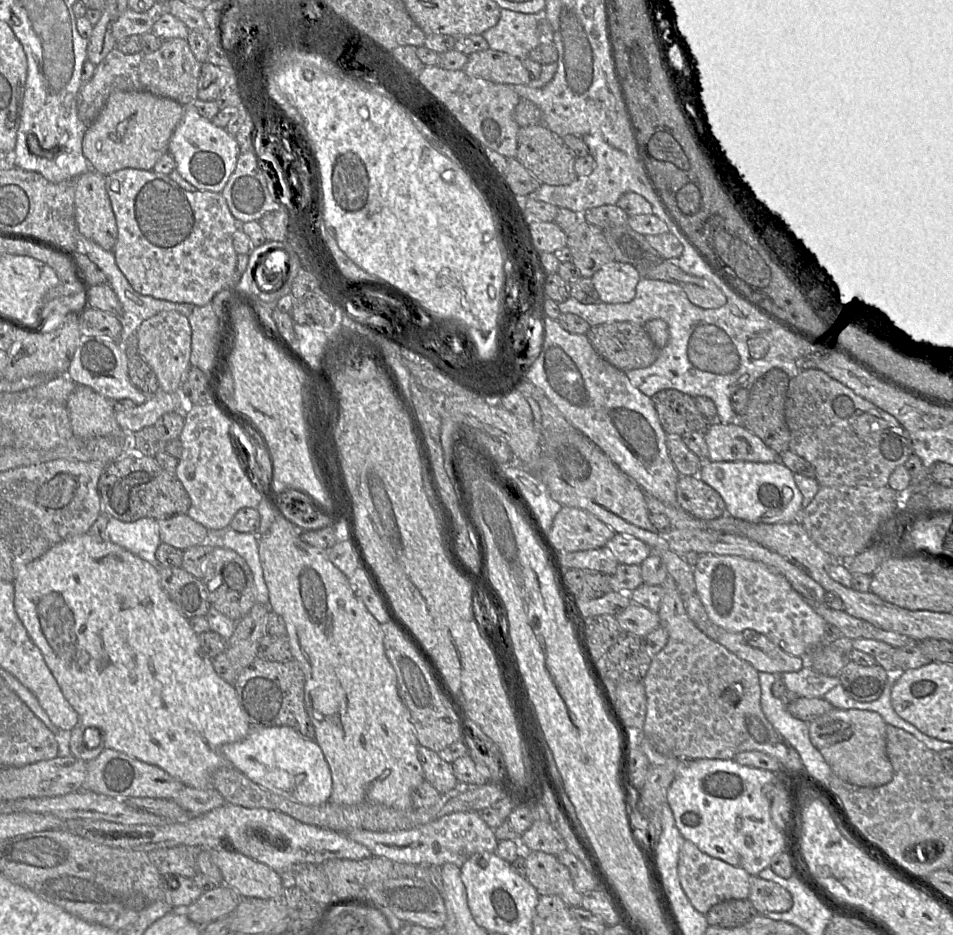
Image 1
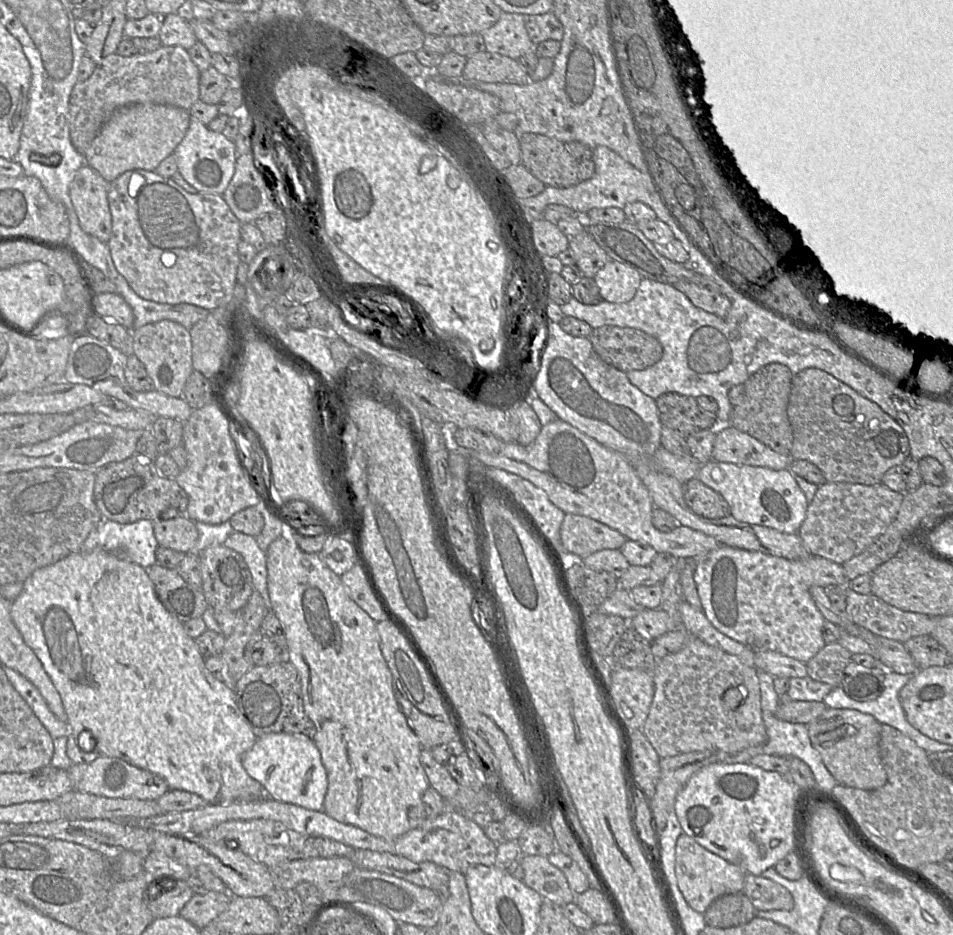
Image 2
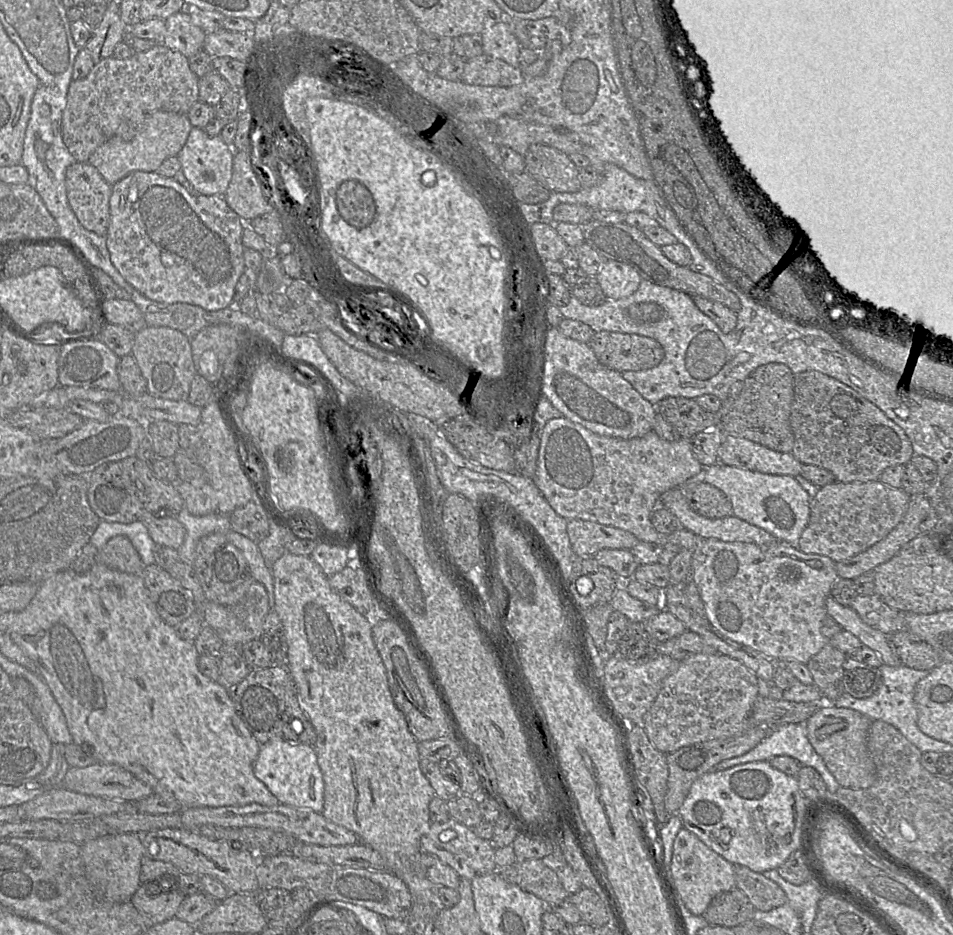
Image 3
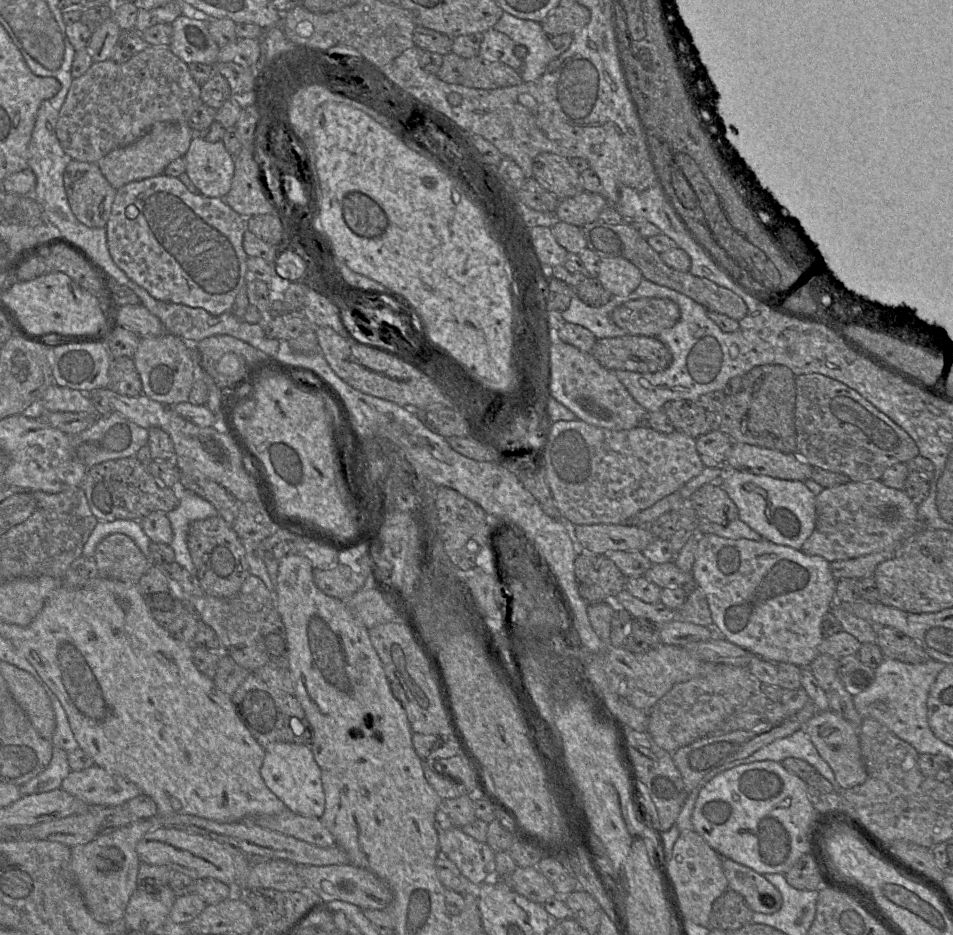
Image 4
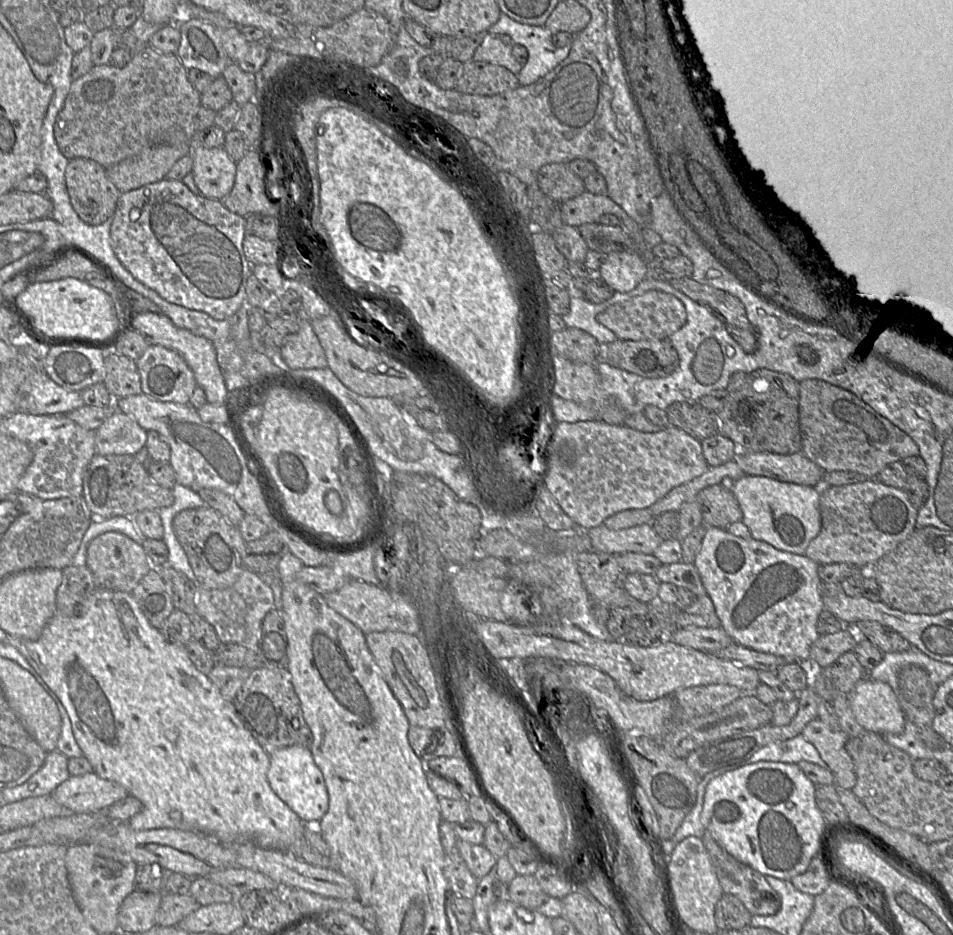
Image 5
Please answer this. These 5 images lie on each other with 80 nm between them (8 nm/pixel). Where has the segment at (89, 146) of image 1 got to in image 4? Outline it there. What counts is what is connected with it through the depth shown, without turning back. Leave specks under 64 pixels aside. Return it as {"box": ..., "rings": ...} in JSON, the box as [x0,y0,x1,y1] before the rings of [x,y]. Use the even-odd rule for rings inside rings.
{"box":[97,122,195,190],"rings":[[[188,122],[158,123],[133,144],[105,155],[97,165],[112,187],[118,190],[130,182],[163,174],[173,160],[184,157],[195,135]]]}

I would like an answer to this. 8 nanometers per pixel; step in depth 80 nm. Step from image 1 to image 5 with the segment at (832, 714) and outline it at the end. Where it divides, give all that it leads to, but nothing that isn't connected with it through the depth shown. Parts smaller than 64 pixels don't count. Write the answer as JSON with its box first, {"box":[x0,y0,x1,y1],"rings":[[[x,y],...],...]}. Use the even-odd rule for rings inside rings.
{"box":[801,718,857,790],"rings":[[[818,718],[809,722],[801,733],[818,750],[827,768],[835,777],[838,789],[852,790],[857,783],[854,763],[846,751],[848,734],[833,730]]]}

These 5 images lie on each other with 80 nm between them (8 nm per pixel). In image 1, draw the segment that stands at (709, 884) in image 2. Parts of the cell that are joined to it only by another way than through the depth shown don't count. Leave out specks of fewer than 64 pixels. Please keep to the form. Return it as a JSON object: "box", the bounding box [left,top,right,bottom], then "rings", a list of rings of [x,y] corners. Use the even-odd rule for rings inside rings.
{"box":[678,840,750,915],"rings":[[[685,840],[678,857],[678,875],[681,886],[694,908],[706,915],[710,908],[730,899],[747,899],[750,893],[750,877],[744,869],[734,867],[703,852],[691,841]]]}

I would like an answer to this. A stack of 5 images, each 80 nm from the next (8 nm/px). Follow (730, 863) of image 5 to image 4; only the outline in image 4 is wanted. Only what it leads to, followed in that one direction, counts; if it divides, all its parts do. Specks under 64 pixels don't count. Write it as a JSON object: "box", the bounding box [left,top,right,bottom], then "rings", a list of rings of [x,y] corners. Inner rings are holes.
{"box":[721,857,781,914],"rings":[[[726,857],[721,863],[729,889],[740,893],[753,912],[773,914],[781,908],[780,891],[763,875]]]}

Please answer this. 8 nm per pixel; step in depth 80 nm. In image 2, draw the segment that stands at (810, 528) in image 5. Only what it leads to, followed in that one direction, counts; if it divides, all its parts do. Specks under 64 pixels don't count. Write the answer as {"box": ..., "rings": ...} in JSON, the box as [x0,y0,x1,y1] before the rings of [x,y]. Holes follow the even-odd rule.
{"box":[696,460,808,534],"rings":[[[710,460],[702,464],[696,477],[723,496],[730,506],[730,515],[738,521],[792,534],[798,532],[805,519],[808,503],[790,469],[773,470]]]}

